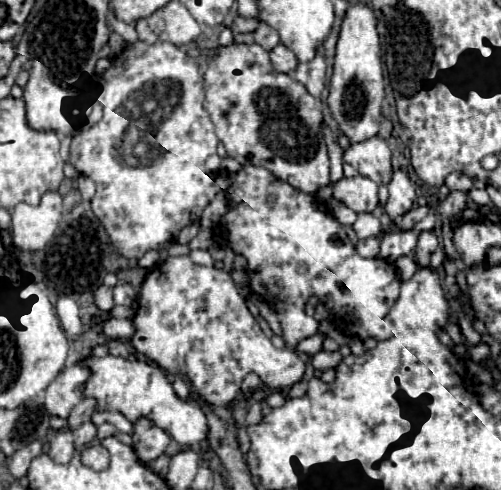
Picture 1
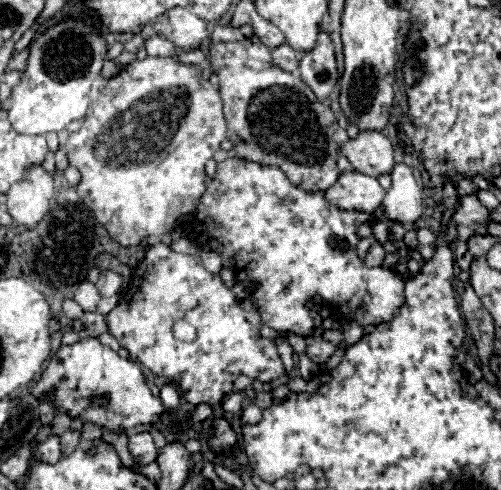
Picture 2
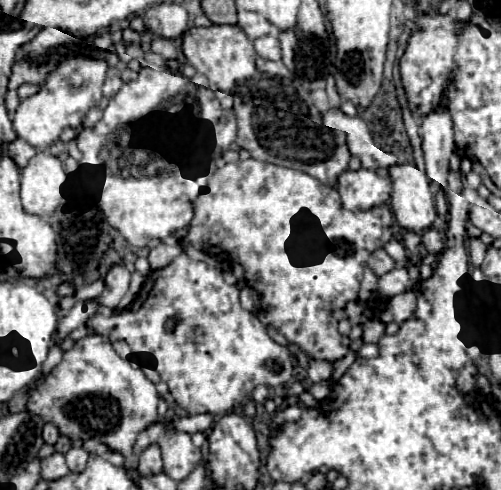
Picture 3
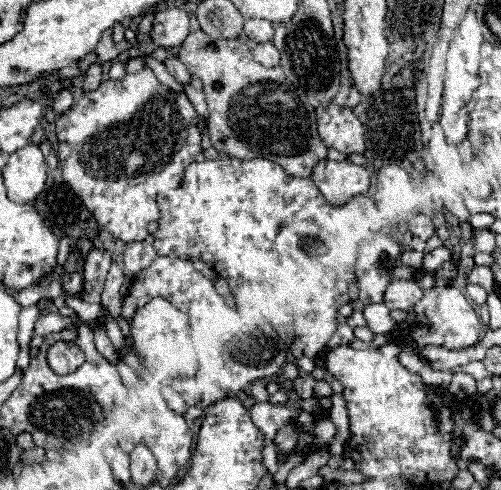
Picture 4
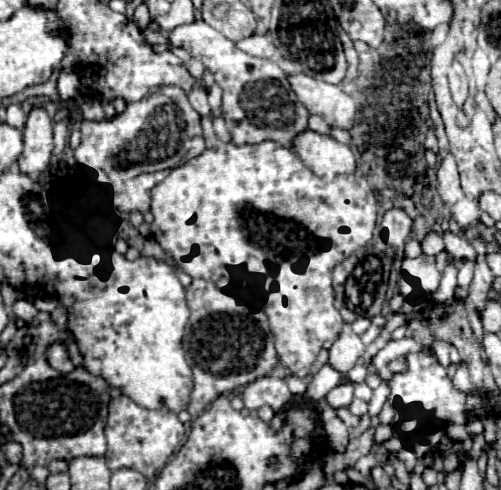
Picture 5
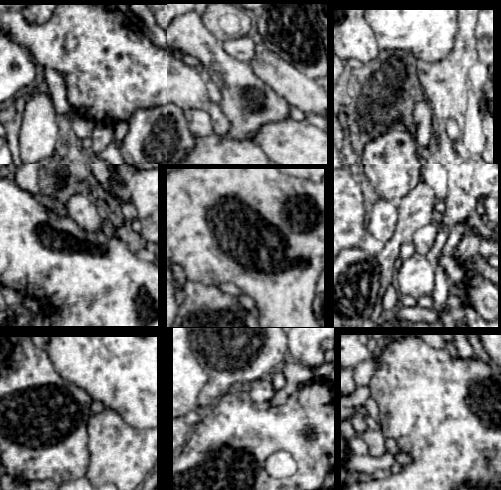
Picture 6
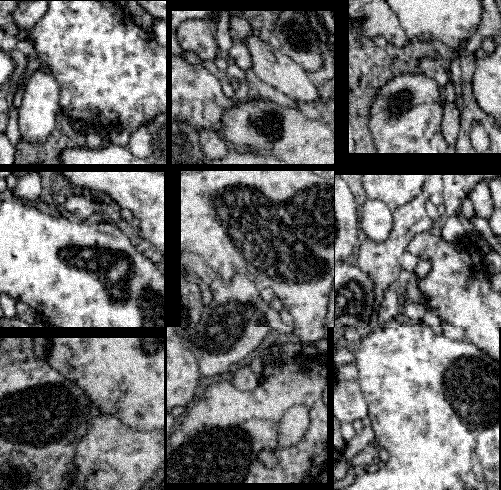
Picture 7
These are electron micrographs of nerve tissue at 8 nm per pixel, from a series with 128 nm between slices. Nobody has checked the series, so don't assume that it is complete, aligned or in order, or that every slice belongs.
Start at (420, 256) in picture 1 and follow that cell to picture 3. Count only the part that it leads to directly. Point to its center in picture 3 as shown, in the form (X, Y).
(434, 243)

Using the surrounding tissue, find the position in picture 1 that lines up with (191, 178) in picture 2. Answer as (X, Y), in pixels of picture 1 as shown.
(199, 184)

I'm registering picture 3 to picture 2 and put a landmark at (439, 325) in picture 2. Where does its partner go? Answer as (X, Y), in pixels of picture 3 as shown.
(451, 331)

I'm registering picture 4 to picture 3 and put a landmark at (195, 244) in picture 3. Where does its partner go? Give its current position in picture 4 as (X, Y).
(176, 243)

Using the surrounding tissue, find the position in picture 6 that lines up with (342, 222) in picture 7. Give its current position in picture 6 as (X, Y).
(338, 211)

